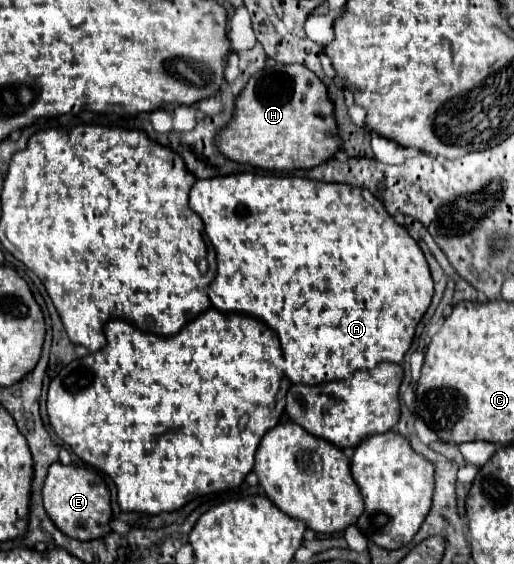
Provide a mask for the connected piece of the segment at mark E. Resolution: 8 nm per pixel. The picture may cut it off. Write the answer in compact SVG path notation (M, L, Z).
M60 462L50 464L48 476L42 486L42 504L50 520L56 528L76 540L94 540L110 532L110 492L102 480L102 476L94 470L86 470L80 466L64 466Z

